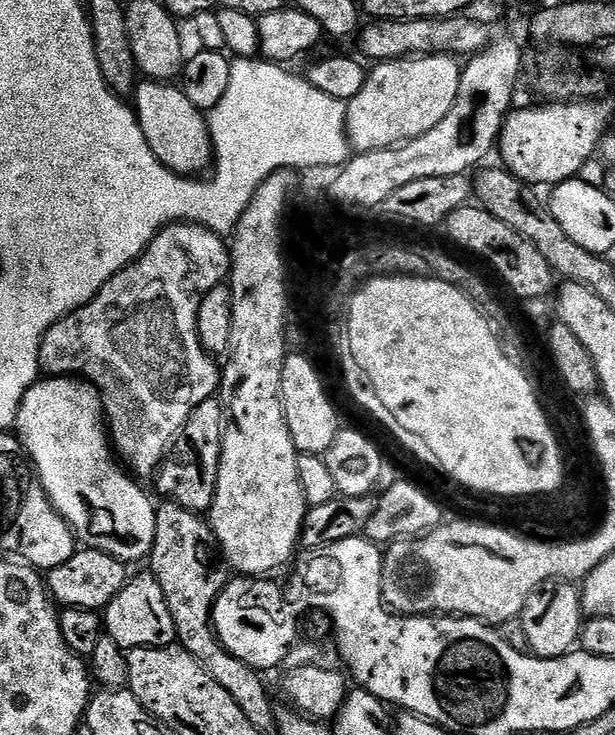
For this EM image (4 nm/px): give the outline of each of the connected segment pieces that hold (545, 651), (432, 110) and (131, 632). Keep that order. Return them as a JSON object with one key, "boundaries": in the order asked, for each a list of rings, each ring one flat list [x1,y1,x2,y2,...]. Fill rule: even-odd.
{"boundaries":[[[567,580,545,582,534,590,534,594,530,594,530,598,526,598,526,606,518,618,522,622,522,630,526,630,531,655,539,656,541,660,566,656,577,647,586,620,581,589]],[[414,56,407,60,385,60,373,68,376,69,367,73,362,90,346,104,348,142,357,153,395,148,407,140,426,134,426,130,434,130,434,126,438,126,438,122,442,122,446,114,450,114,450,106,454,106,454,98,458,98,462,64,457,57]],[[144,570,141,576,133,575,128,585,103,609,102,615,106,635,114,638,114,642,126,650,167,648,177,643,174,614,170,614,166,594,162,594,162,586,151,571]]]}

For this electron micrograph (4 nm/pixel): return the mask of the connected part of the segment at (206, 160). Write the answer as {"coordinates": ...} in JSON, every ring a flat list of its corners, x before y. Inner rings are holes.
{"coordinates":[[145,79,137,83,135,100,134,111,142,126,142,134,146,134,150,150,154,150,156,157,171,172,178,176,196,178,213,167,212,130,209,121,205,113,198,111,194,102,186,98,183,87,172,82]]}

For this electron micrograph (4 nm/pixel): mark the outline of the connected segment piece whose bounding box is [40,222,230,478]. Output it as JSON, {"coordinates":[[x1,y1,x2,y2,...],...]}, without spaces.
{"coordinates":[[181,222,170,224,162,229,153,240,148,243,148,249,140,255,139,260,134,261,130,266,126,266,84,308,74,310,66,318,62,318,53,328,44,335,44,341,40,347,40,371,53,376,73,376,83,378,88,383,95,386,100,391,100,397,104,403,104,414,110,433,113,449,121,461,137,477,155,477,161,471,162,465,167,461,174,445,180,439,180,431,186,426,190,414,194,408,202,406,202,402,213,399,222,388,222,368,219,363,210,355,206,349,200,345,200,335,198,334,198,306,203,293,214,290,219,284,225,283,230,276,230,248,225,237,219,232,212,232,203,224,189,224]]}

